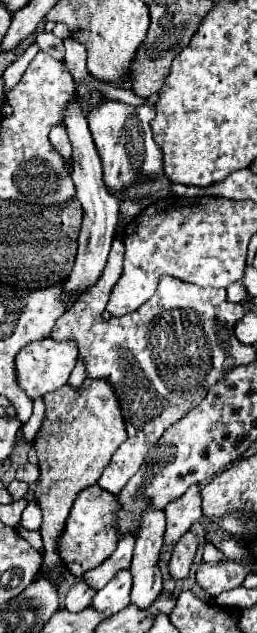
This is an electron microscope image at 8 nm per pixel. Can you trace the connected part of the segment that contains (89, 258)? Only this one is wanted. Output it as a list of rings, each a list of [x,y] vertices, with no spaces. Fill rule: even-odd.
[[[76,101],[66,107],[66,129],[62,125],[56,125],[50,133],[50,143],[60,153],[66,167],[72,167],[72,163],[76,161],[76,165],[72,167],[72,181],[76,185],[76,199],[84,205],[84,233],[80,233],[80,249],[76,255],[76,265],[74,265],[72,273],[68,275],[68,279],[64,281],[62,295],[60,295],[60,301],[72,301],[74,303],[76,299],[80,299],[84,293],[88,293],[98,283],[98,279],[106,267],[108,251],[110,251],[112,239],[116,235],[114,229],[118,225],[120,199],[114,197],[112,193],[108,193],[108,189],[104,189],[100,157],[96,153],[86,117],[82,115],[80,105]],[[70,141],[72,141],[72,145],[70,145]],[[72,147],[74,147],[74,161],[72,161]]]

